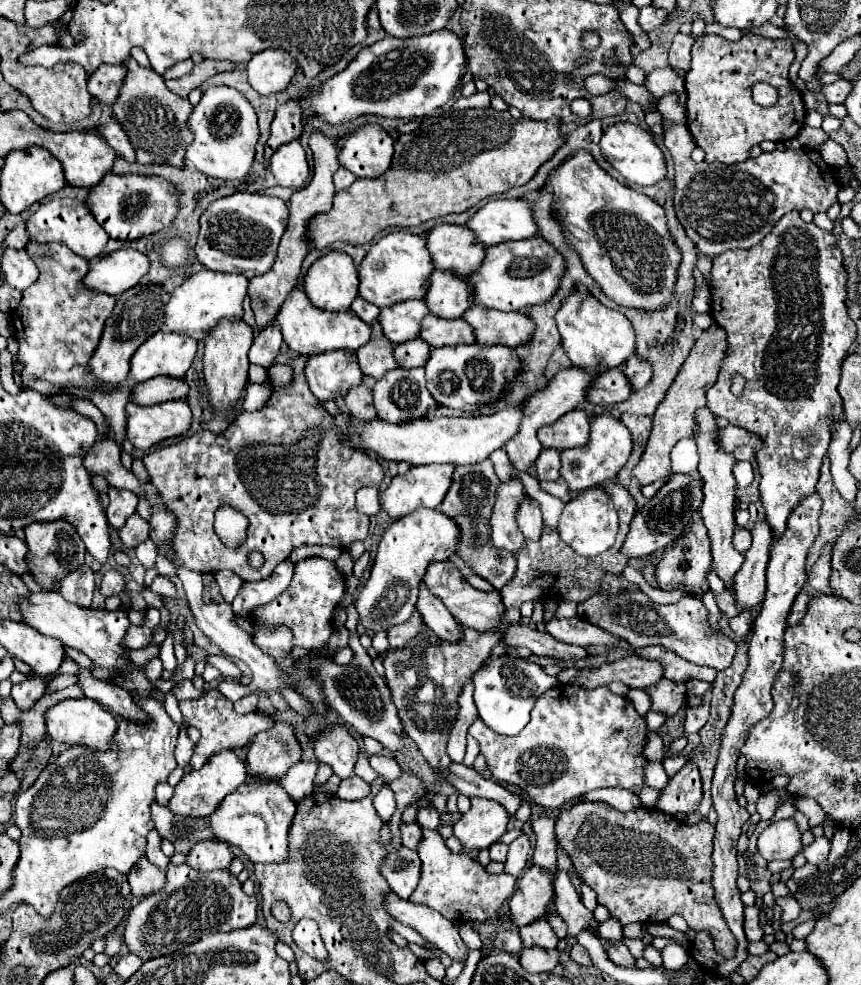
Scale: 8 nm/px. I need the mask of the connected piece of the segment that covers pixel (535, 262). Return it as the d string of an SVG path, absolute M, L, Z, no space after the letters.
M530 238L520 242L502 242L488 248L480 268L474 270L466 282L472 286L472 298L476 304L502 312L518 312L548 302L556 292L562 274L562 256L546 240Z

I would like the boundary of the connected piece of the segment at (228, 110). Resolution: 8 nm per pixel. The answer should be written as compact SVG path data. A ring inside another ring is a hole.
M210 86L202 100L194 106L188 126L194 134L194 142L186 148L186 164L194 170L200 170L202 174L208 174L212 178L220 180L240 180L250 172L250 166L254 162L254 146L258 142L258 116L252 108L252 104L234 88L230 86Z

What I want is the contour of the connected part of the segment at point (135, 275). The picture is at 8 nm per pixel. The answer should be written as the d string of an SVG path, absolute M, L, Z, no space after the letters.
M116 250L108 256L102 256L98 262L90 264L88 274L82 284L88 290L118 296L140 282L148 272L148 256L138 250Z

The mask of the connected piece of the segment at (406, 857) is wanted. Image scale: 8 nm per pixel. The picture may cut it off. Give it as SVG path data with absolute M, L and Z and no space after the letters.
M402 846L398 852L388 854L382 866L382 876L400 898L408 900L420 880L420 858L416 850Z

